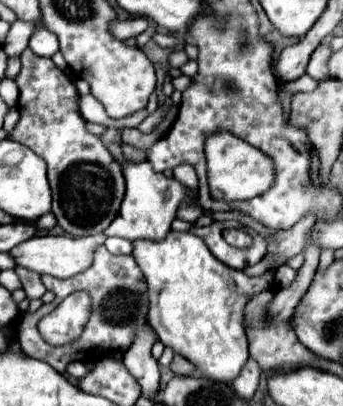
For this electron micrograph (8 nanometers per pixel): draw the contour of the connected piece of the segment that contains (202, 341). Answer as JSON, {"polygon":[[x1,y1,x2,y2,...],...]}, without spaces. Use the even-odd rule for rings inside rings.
{"polygon":[[170,231,160,243,134,241,132,255,148,283,148,323,158,333,158,339,174,349,174,353,186,355,202,377,218,379,222,383,234,381,248,361,248,341,242,327,244,305,250,295,264,291,274,283,274,273,268,271,262,277,248,277,238,269,226,267,208,251,206,243,192,233]]}

